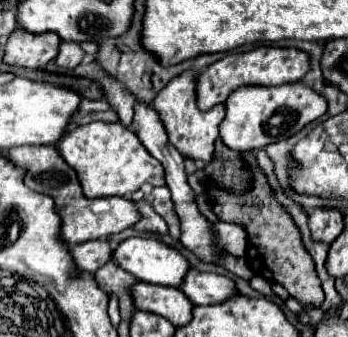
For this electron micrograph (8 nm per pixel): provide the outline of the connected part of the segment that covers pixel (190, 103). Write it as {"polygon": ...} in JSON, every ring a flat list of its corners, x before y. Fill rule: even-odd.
{"polygon":[[187,70,185,74,173,78,173,82,169,82,161,94,157,94,157,98,153,100,153,108,159,114,169,142,189,160,197,162,197,164,209,164,213,160,213,150,215,150,215,140,219,136,219,122,221,118,225,118,225,106,213,106,207,112,197,110,195,106,195,76,191,70]]}

